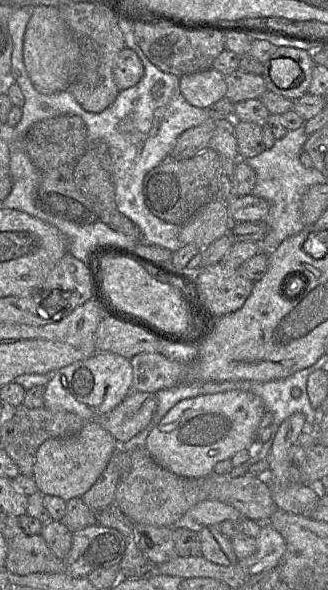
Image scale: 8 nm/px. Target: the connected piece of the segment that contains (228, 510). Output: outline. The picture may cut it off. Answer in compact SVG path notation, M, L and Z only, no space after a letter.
M204 500L189 509L173 526L199 533L208 526L218 526L226 520L241 522L241 513L232 505L217 500Z

